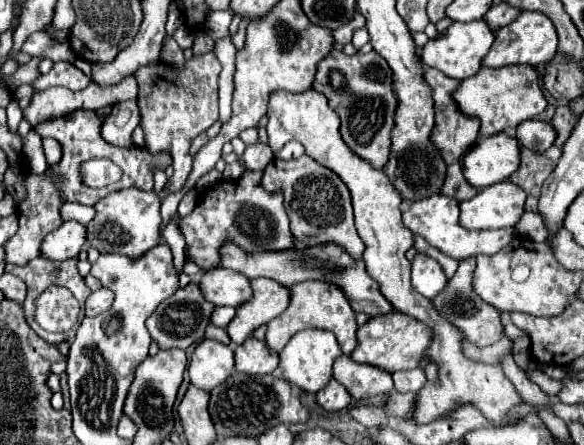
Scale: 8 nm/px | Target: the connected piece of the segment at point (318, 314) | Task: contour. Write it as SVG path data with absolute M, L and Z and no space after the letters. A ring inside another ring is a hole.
M302 281L294 287L288 287L288 291L290 291L288 307L284 309L282 315L272 319L268 323L268 329L266 329L266 343L270 345L270 349L280 353L284 349L284 345L292 339L292 335L302 331L302 329L332 331L336 335L344 355L350 355L356 349L356 345L358 345L358 341L356 341L358 325L354 321L354 311L350 307L346 295L336 285L324 283L324 281Z

